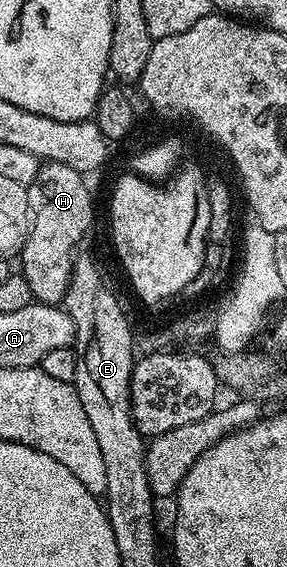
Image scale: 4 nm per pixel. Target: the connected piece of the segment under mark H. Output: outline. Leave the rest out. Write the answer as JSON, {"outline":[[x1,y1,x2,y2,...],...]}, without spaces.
{"outline":[[44,162,37,178,30,183,28,191,28,235,18,255,19,273,23,274,30,292,37,303,46,306,60,306,68,294,68,281,72,275,74,253,72,249,84,238,84,233,92,226,92,194,84,183,85,175,61,162]]}

